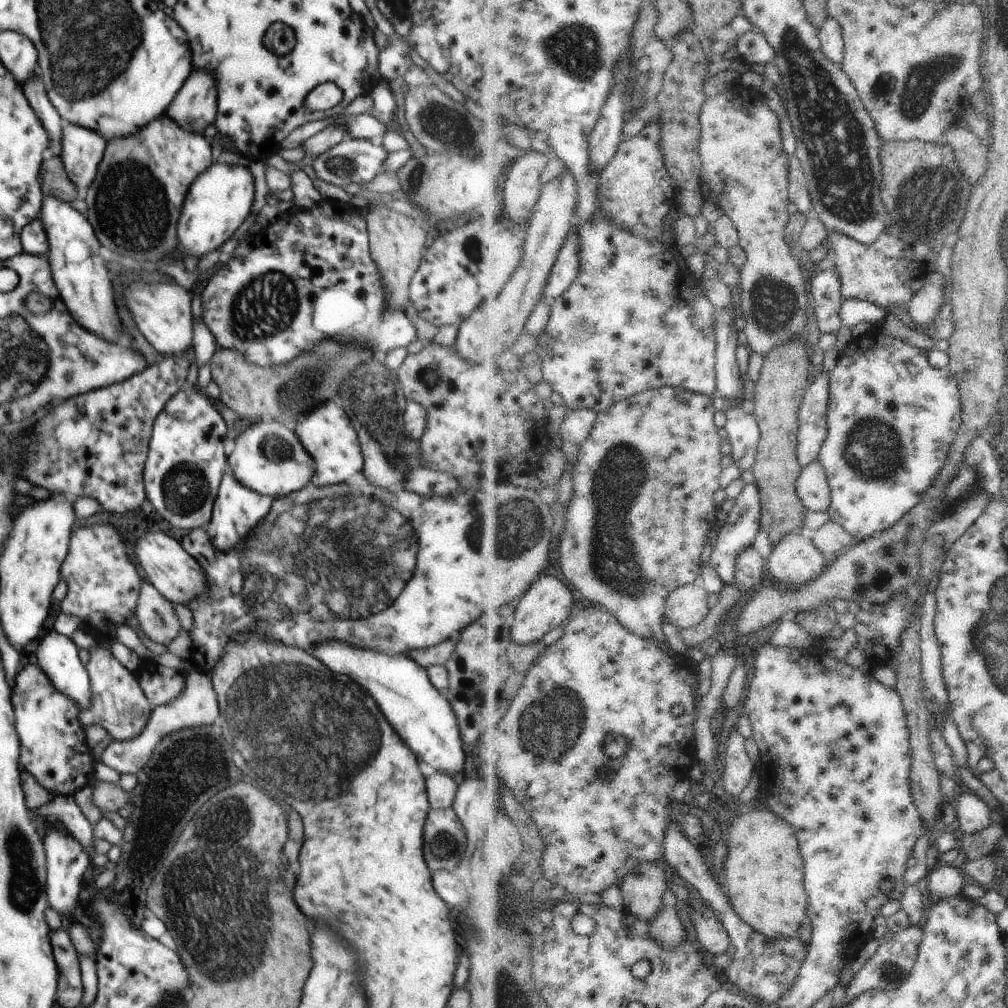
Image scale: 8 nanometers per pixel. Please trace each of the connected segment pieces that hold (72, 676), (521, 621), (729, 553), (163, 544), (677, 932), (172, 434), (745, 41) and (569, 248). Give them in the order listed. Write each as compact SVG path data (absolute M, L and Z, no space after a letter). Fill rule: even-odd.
M56 630L47 633L38 640L35 648L37 663L43 673L48 675L53 687L58 692L68 695L71 701L76 701L76 705L82 710L91 707L91 684L87 668L84 668L80 657L78 657L78 649L71 637Z
M542 574L510 611L513 640L521 645L539 643L570 620L570 614L574 614L574 602L578 600L574 598L570 586L566 586L556 576Z
M756 482L748 484L736 501L727 521L719 531L713 552L712 565L727 585L734 585L737 577L738 559L756 542L756 534L763 524L763 500L760 487Z
M147 532L136 542L136 558L150 584L171 603L188 605L209 592L209 582L202 565L183 549L181 542L166 535Z
M669 890L665 896L665 905L662 910L658 912L656 918L653 920L653 927L651 930L652 936L657 938L661 944L668 944L670 948L678 946L684 939L686 939L686 928L682 918L678 916L678 896L672 894Z
M185 385L180 389L158 413L153 424L147 461L144 467L145 495L158 511L158 514L176 528L205 528L211 521L213 504L216 500L224 473L229 464L224 453L226 439L226 423L209 397L204 398L197 388Z
M751 30L741 37L736 43L740 52L741 60L746 64L767 65L775 62L777 50L771 44L764 33Z
M576 224L570 232L565 245L560 251L558 262L553 268L553 273L547 288L546 299L553 297L559 299L571 289L581 273L581 230Z

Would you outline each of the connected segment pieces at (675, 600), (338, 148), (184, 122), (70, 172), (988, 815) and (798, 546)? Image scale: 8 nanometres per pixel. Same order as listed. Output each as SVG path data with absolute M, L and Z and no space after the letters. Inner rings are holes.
M703 581L676 589L667 602L666 621L680 631L702 624L712 610L710 593Z
M346 135L342 141L318 155L313 163L314 172L319 180L330 182L344 188L350 183L358 183L364 187L370 187L375 175L383 173L386 153L382 146L375 146L368 139L355 139Z
M194 70L184 82L184 86L176 93L172 102L168 105L166 115L174 122L180 122L180 128L192 130L196 134L202 134L208 126L215 122L217 111L217 90L215 77L212 74L206 74L202 70Z
M65 122L59 141L62 144L59 157L70 182L76 188L88 188L102 162L106 140L96 131Z
M962 793L953 804L960 824L960 835L971 835L981 831L995 819L988 805L972 793Z
M807 532L790 533L773 549L767 561L768 571L777 582L788 586L808 585L829 568L829 562Z

